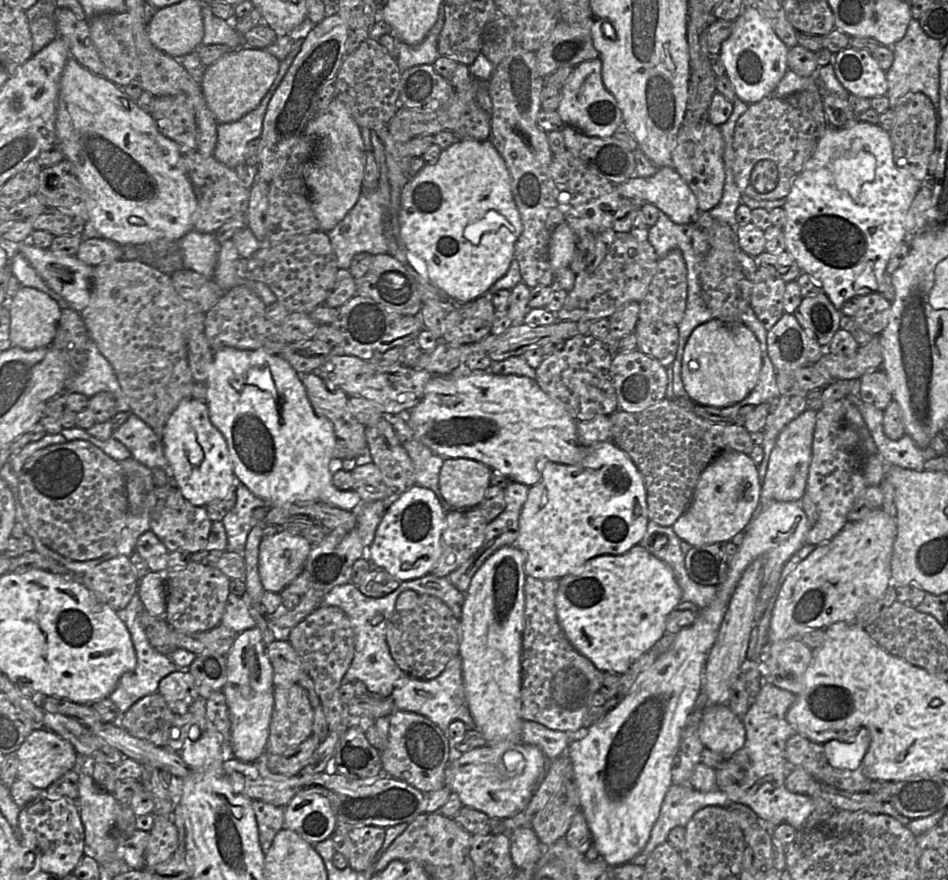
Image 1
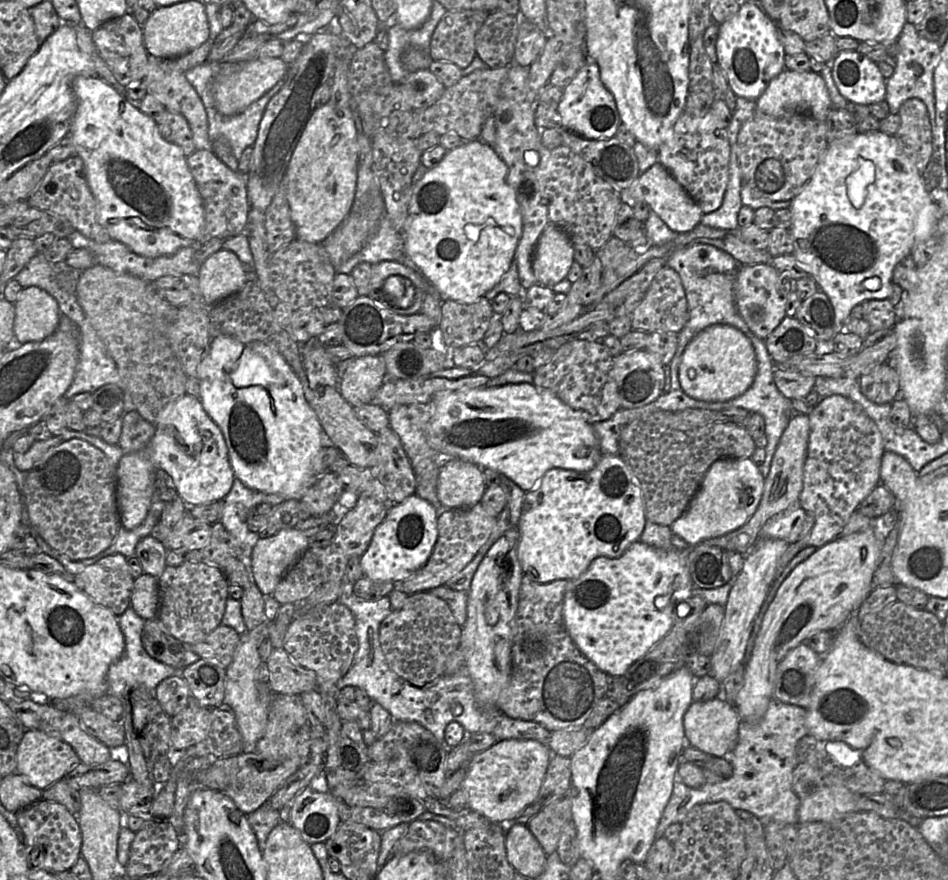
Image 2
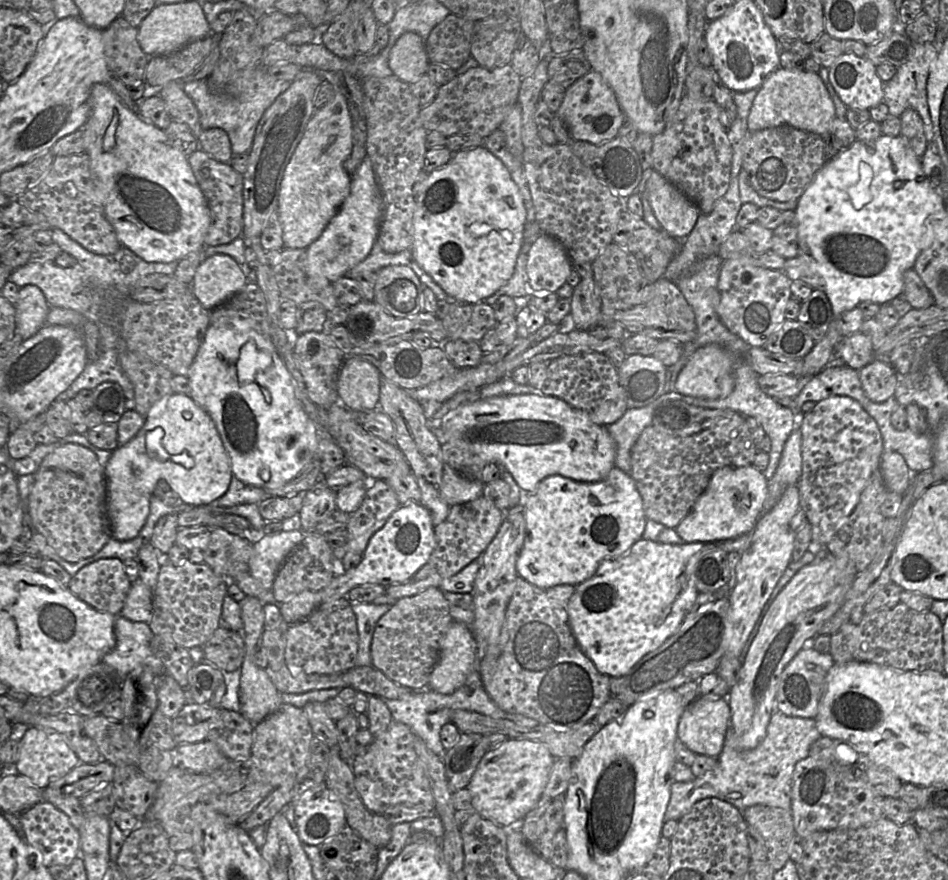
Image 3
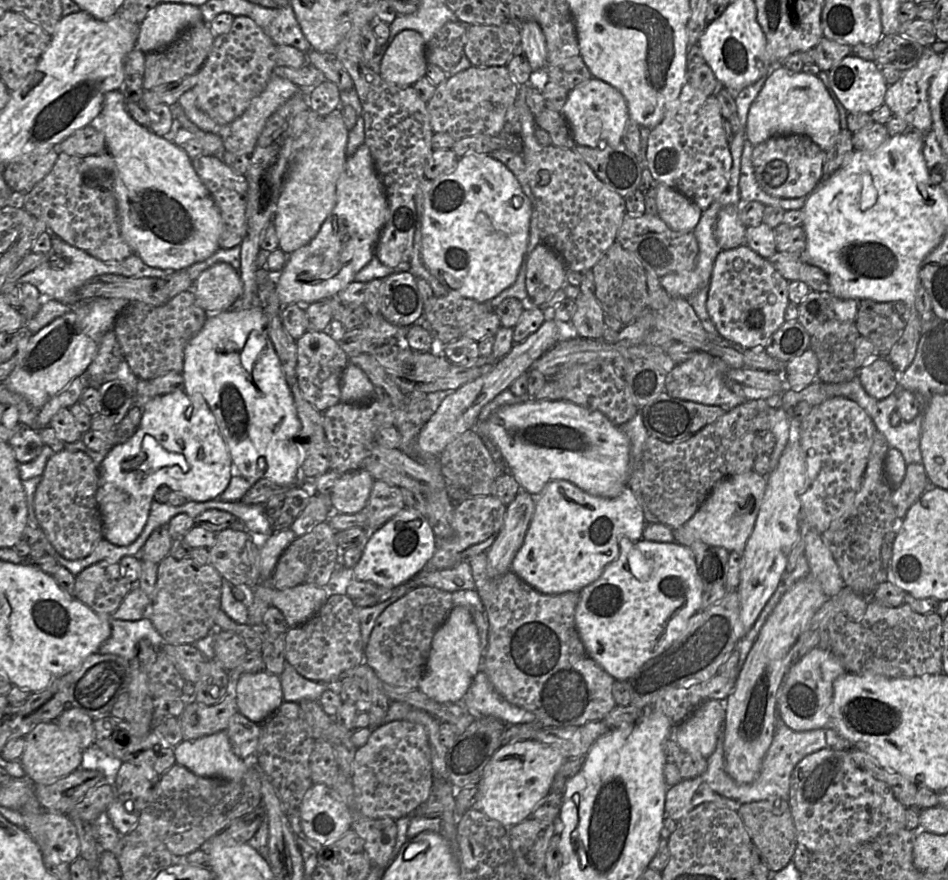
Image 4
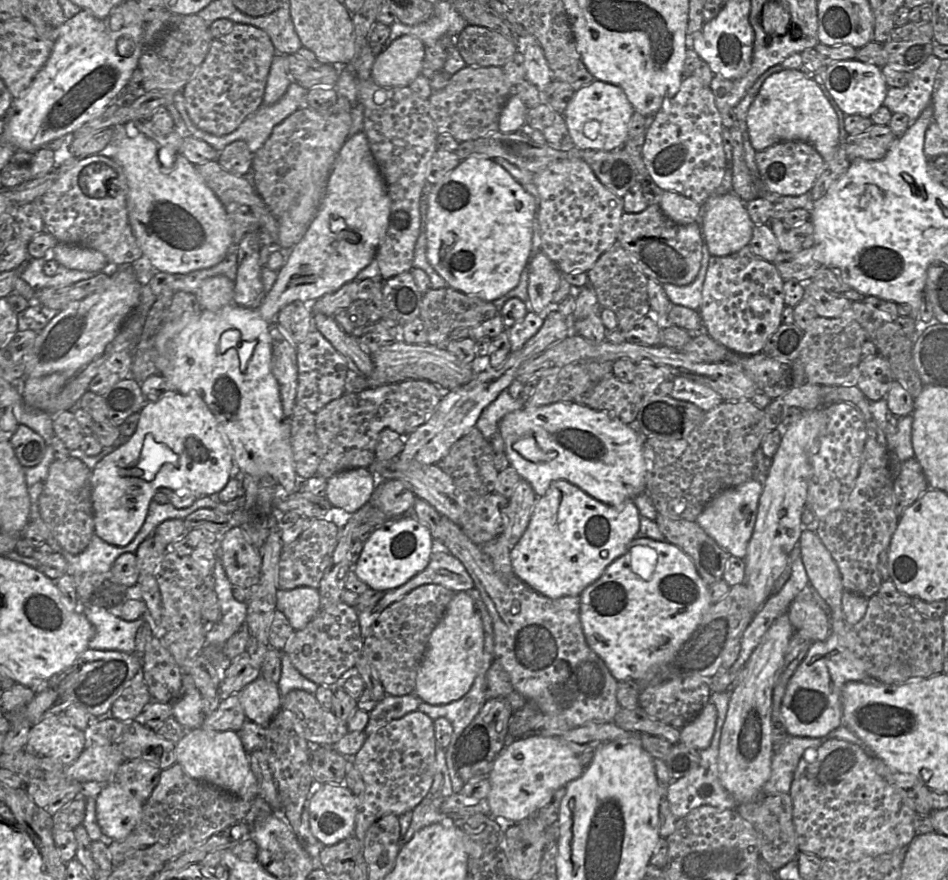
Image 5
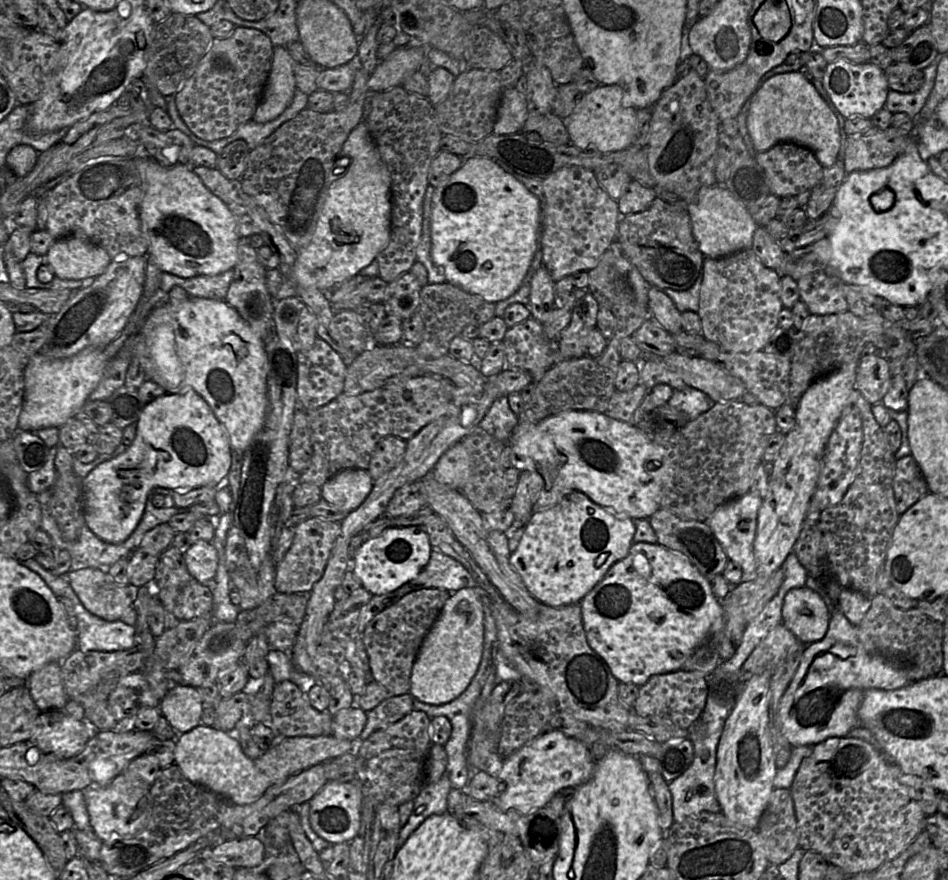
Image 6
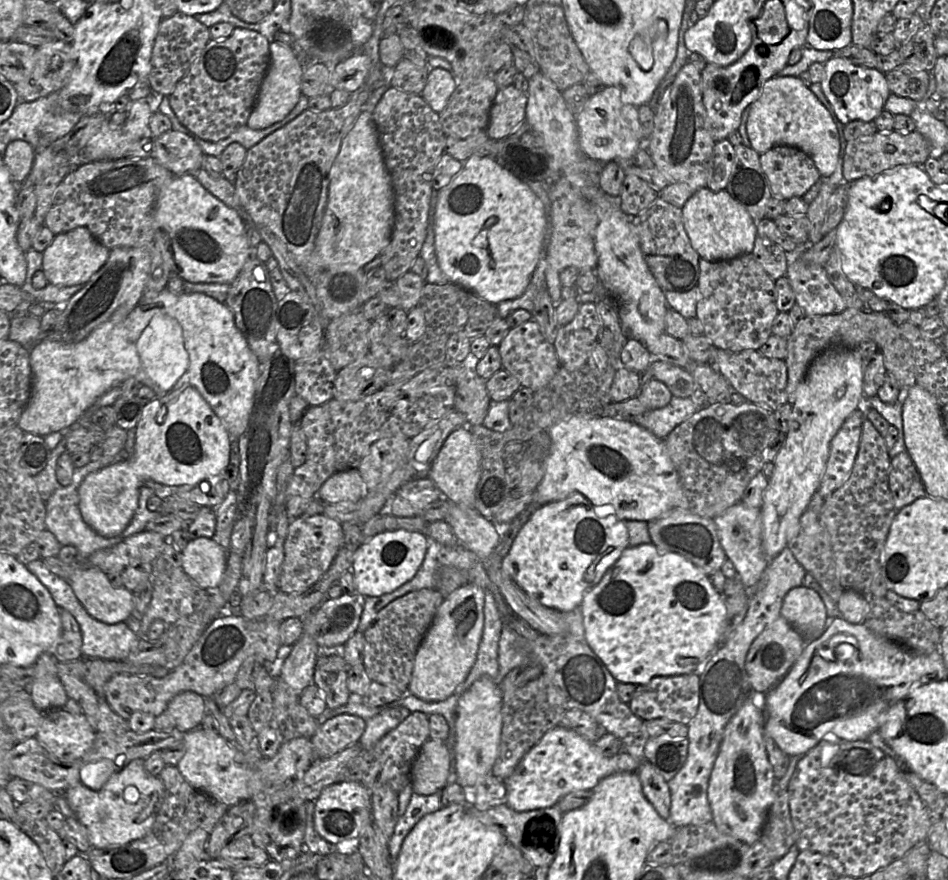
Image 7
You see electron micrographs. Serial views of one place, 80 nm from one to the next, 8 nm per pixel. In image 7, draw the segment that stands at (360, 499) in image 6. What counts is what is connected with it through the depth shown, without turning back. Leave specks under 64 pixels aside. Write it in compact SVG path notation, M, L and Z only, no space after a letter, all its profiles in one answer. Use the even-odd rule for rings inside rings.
M357 469L337 472L328 478L317 492L324 503L335 504L343 501L358 502L368 489Z

